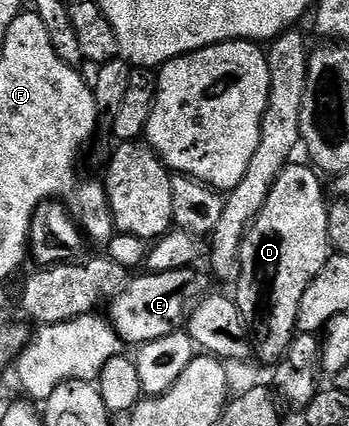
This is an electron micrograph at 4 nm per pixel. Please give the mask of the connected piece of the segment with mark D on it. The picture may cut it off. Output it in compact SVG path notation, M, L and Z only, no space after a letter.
M289 165L281 172L281 176L277 176L269 192L269 200L265 200L265 208L261 208L259 215L251 221L239 253L239 273L234 283L236 286L233 297L247 326L254 357L259 357L263 362L271 362L270 364L278 364L294 341L297 335L297 308L301 308L301 296L305 296L305 288L309 288L317 272L325 268L333 253L327 215L329 201L327 202L327 194L323 191L324 179L310 165L307 166Z

